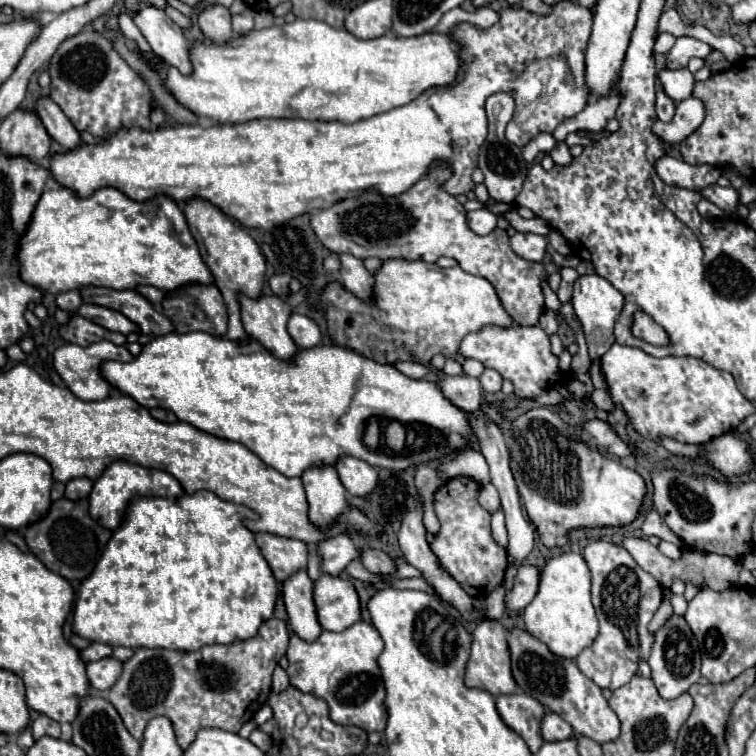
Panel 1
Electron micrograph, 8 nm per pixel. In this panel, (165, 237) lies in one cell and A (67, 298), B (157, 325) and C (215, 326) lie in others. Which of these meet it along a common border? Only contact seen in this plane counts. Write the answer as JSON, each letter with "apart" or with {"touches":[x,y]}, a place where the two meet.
{"A":{"touches":[67,290]},"B":{"touches":[106,287]},"C":{"touches":[189,283]}}

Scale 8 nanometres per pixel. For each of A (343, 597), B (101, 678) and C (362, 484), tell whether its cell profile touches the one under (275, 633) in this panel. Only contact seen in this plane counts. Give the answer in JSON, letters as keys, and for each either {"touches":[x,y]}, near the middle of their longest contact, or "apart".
{"A":"apart","B":{"touches":[117,678]},"C":"apart"}

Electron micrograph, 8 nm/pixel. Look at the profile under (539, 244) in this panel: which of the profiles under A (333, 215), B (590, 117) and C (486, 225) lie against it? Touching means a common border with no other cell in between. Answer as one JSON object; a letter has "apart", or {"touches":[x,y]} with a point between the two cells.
{"A":{"touches":[520,256]},"B":"apart","C":"apart"}

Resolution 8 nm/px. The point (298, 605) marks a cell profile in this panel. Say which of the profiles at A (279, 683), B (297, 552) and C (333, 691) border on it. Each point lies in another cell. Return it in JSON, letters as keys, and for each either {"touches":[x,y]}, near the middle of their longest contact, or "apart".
{"A":"apart","B":{"touches":[293,573]},"C":{"touches":[304,638]}}

